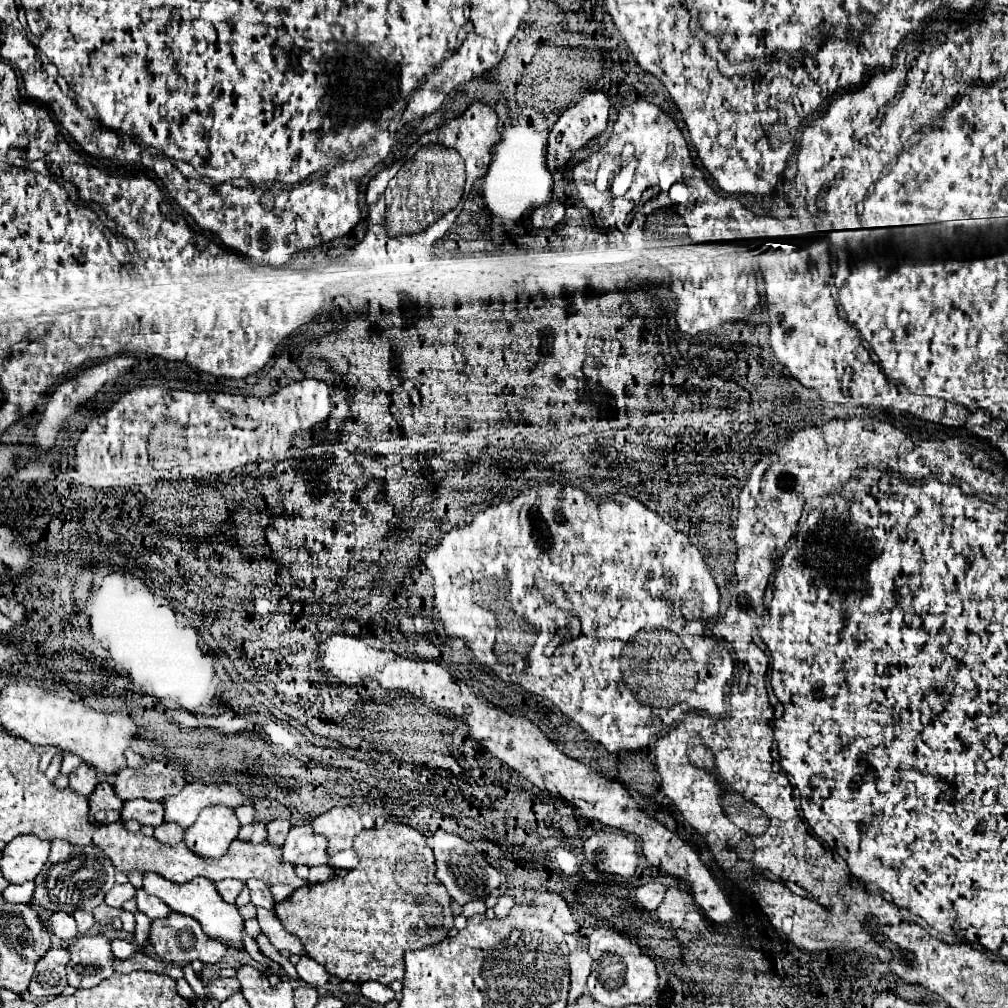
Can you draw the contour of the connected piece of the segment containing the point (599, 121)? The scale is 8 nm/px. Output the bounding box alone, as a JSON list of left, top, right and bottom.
[552,91,610,149]

